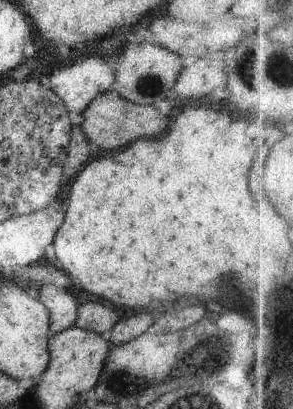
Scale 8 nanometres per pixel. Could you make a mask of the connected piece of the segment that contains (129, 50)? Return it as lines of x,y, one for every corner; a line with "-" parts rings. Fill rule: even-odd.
147,40
140,44
128,42
118,55
116,67
116,83
113,89
120,97
143,106
155,106
160,103
170,89
174,89
184,64
179,55
168,51
166,47
158,46

